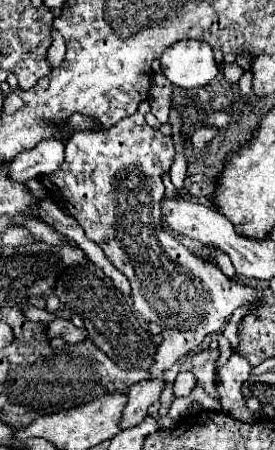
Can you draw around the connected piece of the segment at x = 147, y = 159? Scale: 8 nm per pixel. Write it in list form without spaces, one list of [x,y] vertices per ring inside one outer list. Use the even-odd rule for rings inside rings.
[[[136,112],[128,118],[122,118],[122,122],[118,122],[112,128],[106,128],[100,132],[90,130],[90,132],[72,134],[70,140],[66,142],[66,158],[64,158],[62,166],[48,176],[46,174],[40,176],[40,182],[48,190],[50,198],[54,198],[60,206],[68,208],[68,212],[84,228],[86,236],[90,240],[94,240],[104,250],[106,258],[130,280],[136,312],[144,320],[166,328],[162,332],[162,342],[156,348],[156,362],[150,368],[152,380],[134,384],[130,388],[128,404],[122,412],[120,428],[138,426],[146,418],[148,406],[154,404],[164,390],[164,380],[162,380],[164,370],[168,370],[172,364],[176,364],[176,360],[182,354],[188,354],[196,346],[200,346],[208,334],[222,330],[224,324],[232,318],[234,310],[240,308],[244,302],[250,302],[250,304],[256,302],[254,288],[244,286],[242,282],[228,280],[216,264],[194,256],[186,246],[178,244],[178,240],[174,236],[164,232],[162,214],[160,214],[160,200],[164,198],[162,176],[170,170],[172,158],[174,158],[172,138],[164,136],[160,130],[154,130],[152,126],[148,126],[144,116],[140,112]]]

